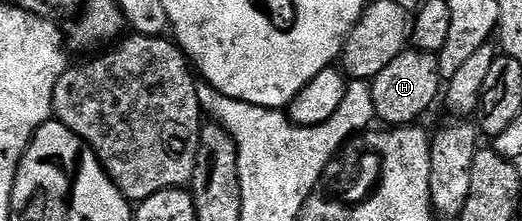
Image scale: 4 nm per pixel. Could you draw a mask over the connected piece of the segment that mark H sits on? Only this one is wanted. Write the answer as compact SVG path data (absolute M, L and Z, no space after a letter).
M407 50L401 52L396 58L392 58L392 62L388 62L388 66L384 66L384 70L380 70L380 74L375 76L370 84L370 93L372 94L372 102L374 103L374 115L379 121L390 124L386 126L410 126L418 120L430 107L434 104L434 99L439 99L440 93L443 91L444 81L438 72L438 57L433 52L419 52L417 50Z

